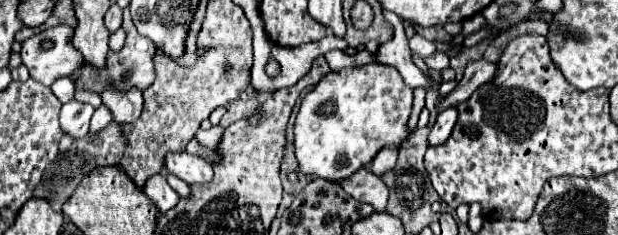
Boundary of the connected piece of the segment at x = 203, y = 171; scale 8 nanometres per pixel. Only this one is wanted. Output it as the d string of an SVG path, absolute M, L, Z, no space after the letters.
M187 151L169 153L165 167L169 173L173 173L175 177L183 179L189 185L207 183L209 179L213 179L213 167L199 157L191 157Z

